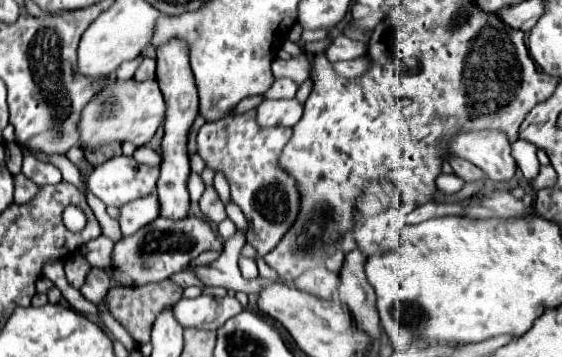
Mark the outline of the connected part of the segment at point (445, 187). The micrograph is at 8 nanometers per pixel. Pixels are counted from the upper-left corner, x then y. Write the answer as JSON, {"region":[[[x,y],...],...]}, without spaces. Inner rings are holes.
{"region":[[[440,173],[440,175],[436,177],[436,187],[438,187],[440,191],[444,191],[444,193],[456,193],[456,191],[460,191],[460,189],[464,187],[464,181],[462,181],[460,177],[456,177],[454,173],[450,173],[450,175]]]}

